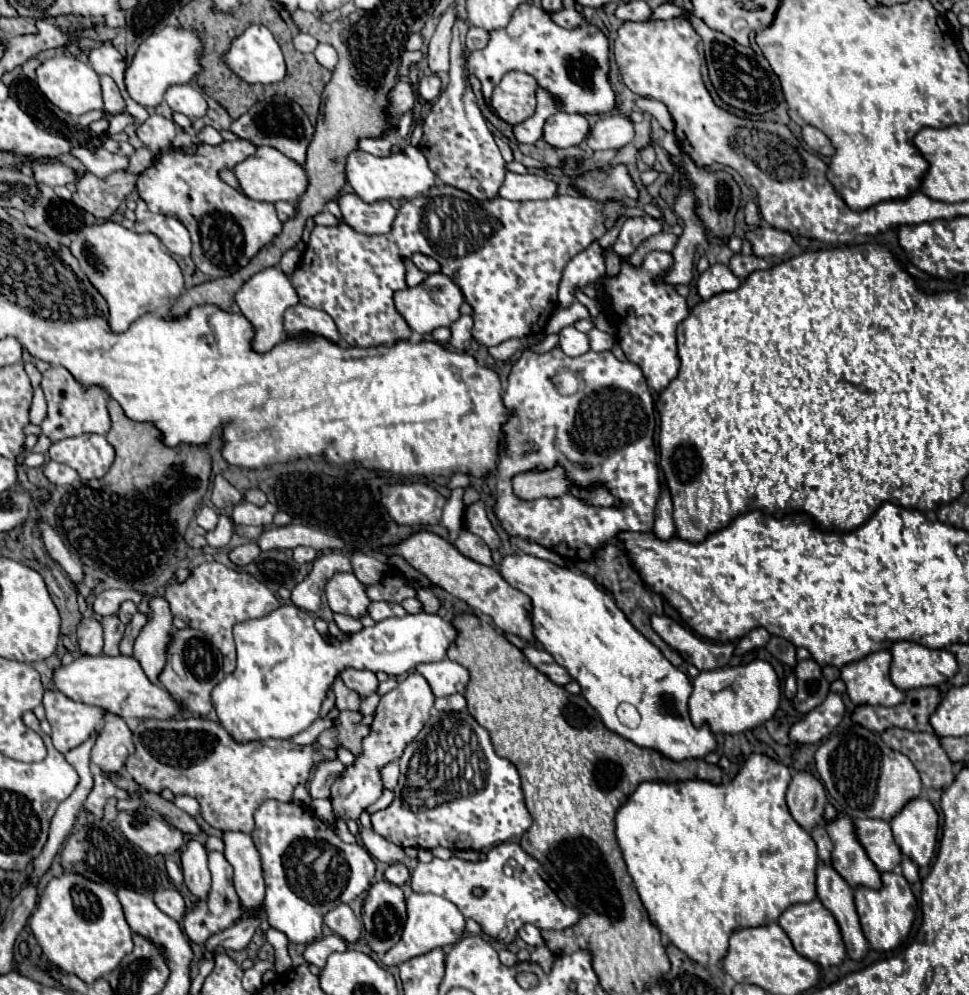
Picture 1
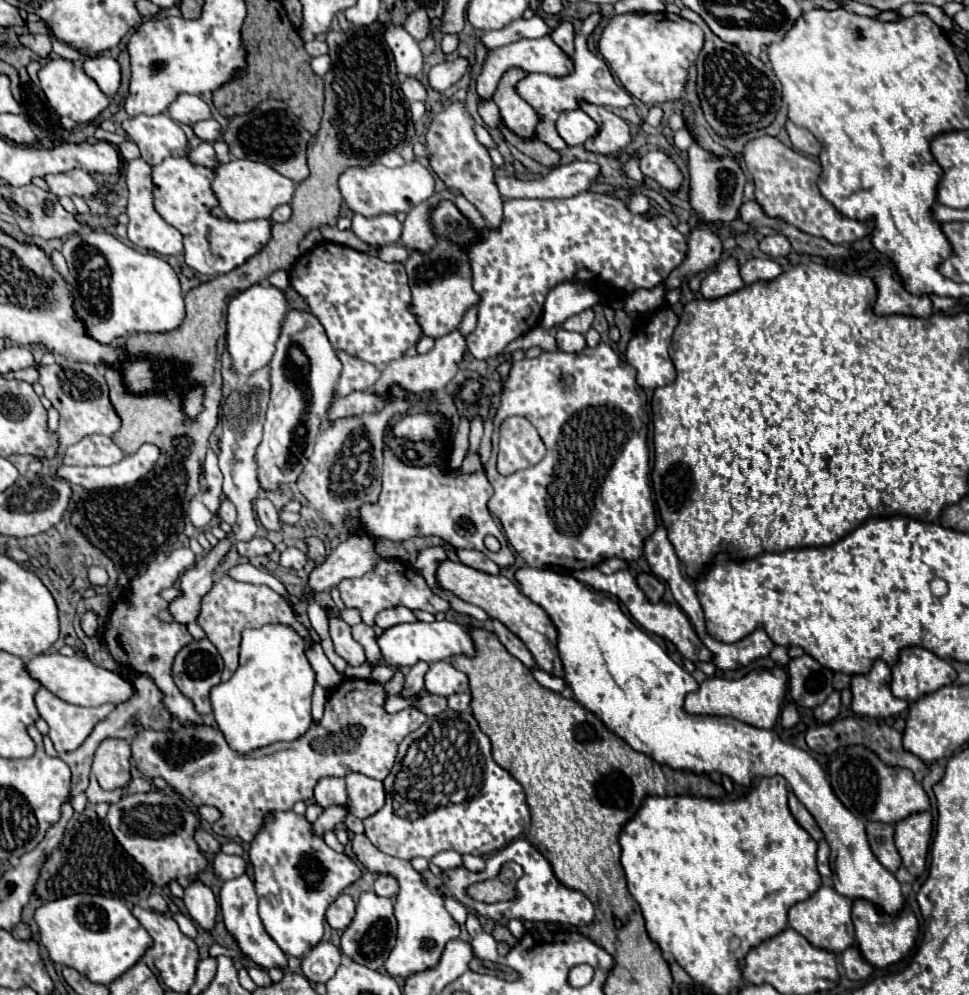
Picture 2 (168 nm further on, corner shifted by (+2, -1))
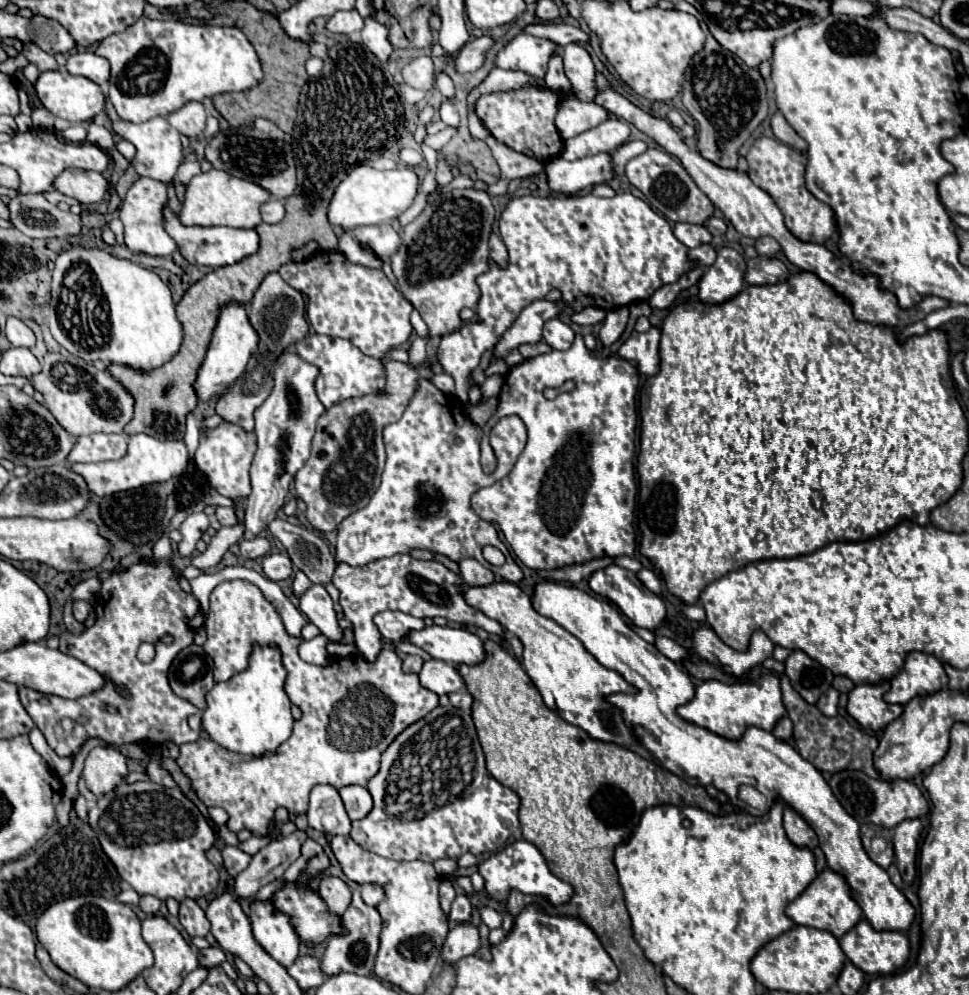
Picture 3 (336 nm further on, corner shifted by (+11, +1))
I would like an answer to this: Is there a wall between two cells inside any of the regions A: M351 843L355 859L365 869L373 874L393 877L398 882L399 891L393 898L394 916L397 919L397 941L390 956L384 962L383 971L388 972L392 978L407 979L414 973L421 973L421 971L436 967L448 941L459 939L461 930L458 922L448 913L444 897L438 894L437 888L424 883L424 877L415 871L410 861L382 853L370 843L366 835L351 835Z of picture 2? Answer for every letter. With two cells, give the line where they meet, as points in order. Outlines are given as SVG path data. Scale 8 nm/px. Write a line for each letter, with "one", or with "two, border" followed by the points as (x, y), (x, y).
A: one

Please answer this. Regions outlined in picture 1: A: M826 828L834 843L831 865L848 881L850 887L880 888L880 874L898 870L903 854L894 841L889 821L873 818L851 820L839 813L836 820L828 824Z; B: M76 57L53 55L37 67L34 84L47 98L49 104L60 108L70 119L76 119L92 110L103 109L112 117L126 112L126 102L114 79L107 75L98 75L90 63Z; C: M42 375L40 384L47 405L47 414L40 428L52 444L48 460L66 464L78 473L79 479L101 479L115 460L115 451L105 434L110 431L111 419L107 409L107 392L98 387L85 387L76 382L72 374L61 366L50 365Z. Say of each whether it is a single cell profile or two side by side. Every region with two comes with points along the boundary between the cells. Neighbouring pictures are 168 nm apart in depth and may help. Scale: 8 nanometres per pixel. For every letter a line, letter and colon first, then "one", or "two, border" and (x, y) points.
A: two, border (852, 820), (857, 840), (869, 860), (881, 872)
B: two, border (99, 75), (101, 92), (103, 108)
C: two, border (104, 435), (86, 432), (52, 442)

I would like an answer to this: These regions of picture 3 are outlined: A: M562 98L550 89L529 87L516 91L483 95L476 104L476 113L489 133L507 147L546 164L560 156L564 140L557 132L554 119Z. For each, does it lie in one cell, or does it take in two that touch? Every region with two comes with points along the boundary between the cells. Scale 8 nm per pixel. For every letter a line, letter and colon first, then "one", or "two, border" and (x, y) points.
A: one

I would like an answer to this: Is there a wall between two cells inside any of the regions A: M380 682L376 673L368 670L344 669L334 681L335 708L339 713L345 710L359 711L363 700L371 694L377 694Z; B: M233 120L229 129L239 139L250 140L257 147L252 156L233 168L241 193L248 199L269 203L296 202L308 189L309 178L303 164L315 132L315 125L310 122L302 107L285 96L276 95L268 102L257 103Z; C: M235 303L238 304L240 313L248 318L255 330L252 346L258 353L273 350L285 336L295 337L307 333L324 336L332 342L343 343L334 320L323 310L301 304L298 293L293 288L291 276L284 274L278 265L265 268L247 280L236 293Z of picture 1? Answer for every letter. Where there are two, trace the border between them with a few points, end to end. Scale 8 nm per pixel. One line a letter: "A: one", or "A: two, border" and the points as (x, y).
A: two, border (341, 676), (343, 683), (362, 701)
B: two, border (257, 147), (260, 145), (275, 147), (302, 165)
C: two, border (299, 303), (289, 307), (283, 314), (283, 329), (286, 335)

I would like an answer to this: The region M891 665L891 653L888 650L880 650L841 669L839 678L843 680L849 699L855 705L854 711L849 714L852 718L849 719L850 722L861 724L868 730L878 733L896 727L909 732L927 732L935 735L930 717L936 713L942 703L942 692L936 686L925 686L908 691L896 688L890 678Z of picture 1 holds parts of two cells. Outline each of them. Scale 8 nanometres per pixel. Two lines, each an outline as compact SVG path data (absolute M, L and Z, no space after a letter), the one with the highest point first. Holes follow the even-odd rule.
M880 650L841 669L839 678L843 680L849 699L855 707L864 704L889 707L905 700L905 691L892 683L891 665L891 653Z
M925 686L922 688L910 689L905 691L905 700L896 706L871 706L868 704L855 707L854 711L849 714L850 722L861 724L873 730L874 732L883 733L891 727L909 730L909 732L927 732L934 733L934 728L930 724L930 717L936 713L938 706L942 703L943 695L936 686Z

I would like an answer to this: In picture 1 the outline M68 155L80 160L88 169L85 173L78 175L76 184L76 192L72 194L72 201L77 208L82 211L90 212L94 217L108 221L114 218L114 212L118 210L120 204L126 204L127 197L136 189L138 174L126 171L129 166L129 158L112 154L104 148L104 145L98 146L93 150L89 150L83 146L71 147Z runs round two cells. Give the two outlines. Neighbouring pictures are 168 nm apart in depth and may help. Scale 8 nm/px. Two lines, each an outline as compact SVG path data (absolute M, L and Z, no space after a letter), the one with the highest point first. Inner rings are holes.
M80 145L73 146L68 155L80 160L88 171L98 176L98 178L104 178L110 175L112 171L126 169L129 166L128 157L112 154L112 152L104 148L104 145L93 150Z
M126 169L112 171L104 178L85 171L75 180L76 192L71 198L77 208L108 221L114 218L112 214L120 204L126 204L127 197L136 189L137 178L138 174L127 172Z

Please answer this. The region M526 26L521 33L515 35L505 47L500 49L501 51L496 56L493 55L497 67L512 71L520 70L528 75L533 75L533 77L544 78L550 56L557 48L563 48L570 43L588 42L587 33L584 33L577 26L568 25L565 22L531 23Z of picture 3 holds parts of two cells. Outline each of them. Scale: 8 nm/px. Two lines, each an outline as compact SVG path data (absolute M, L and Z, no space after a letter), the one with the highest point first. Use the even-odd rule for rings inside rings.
M543 22L526 25L522 33L553 41L560 48L570 43L588 42L588 34L565 22Z
M521 32L515 35L505 47L500 49L501 51L499 51L496 56L493 55L493 59L495 59L495 65L501 69L512 71L520 70L528 75L533 75L533 77L544 78L548 69L550 56L553 55L553 52L555 52L557 48L559 48L559 46L553 43L553 41Z

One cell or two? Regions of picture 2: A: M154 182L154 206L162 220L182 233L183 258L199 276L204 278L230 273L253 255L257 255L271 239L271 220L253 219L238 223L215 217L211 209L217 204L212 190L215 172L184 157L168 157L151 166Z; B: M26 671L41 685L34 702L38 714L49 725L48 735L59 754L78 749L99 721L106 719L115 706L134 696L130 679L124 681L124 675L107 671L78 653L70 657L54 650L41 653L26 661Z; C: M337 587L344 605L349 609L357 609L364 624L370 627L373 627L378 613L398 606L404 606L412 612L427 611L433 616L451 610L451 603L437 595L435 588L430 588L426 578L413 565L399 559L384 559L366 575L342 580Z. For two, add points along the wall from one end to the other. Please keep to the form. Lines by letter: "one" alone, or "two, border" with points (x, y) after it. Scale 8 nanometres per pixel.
A: one
B: two, border (41, 687), (47, 688), (59, 698), (72, 704), (92, 706), (109, 702), (114, 706)
C: one

